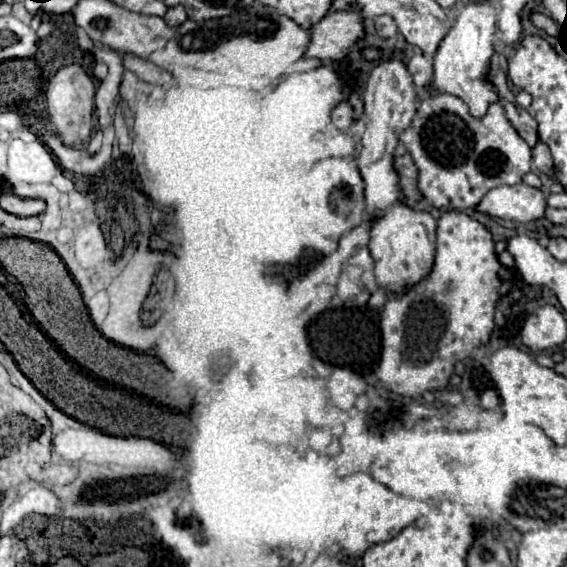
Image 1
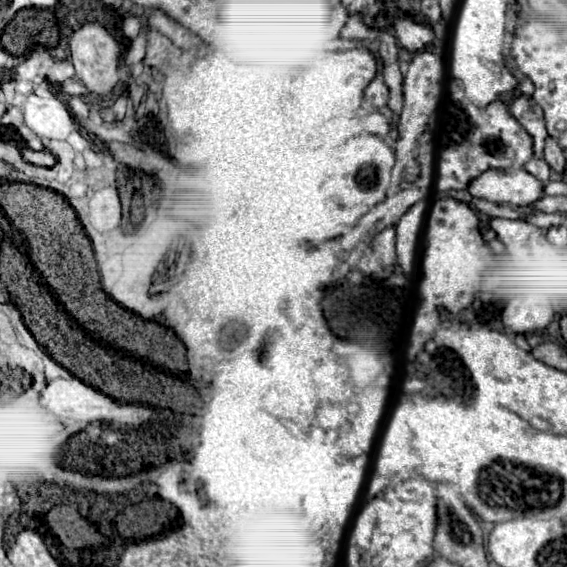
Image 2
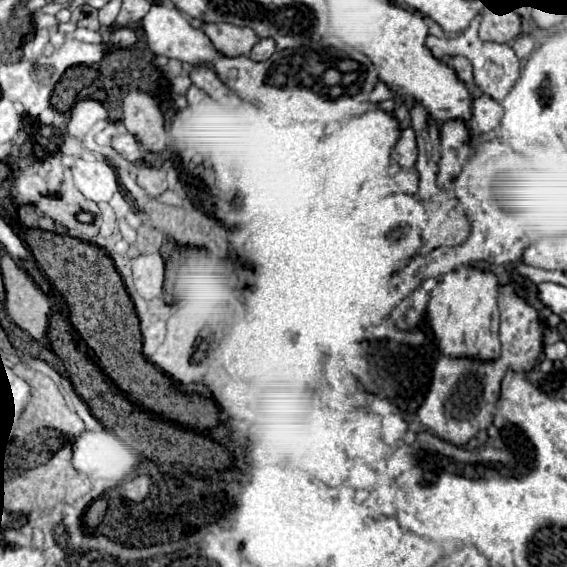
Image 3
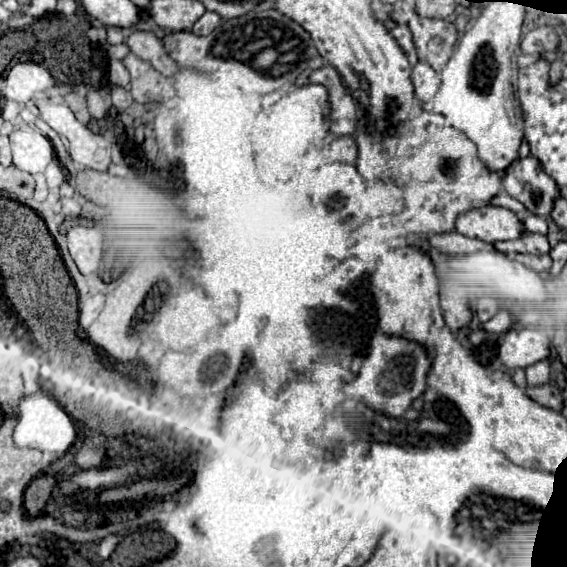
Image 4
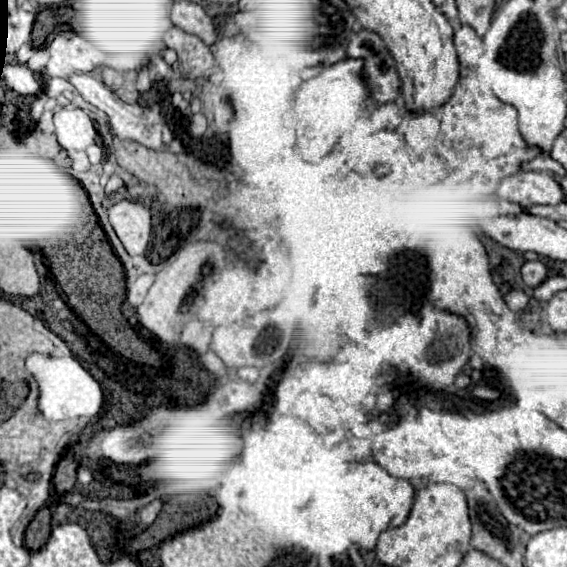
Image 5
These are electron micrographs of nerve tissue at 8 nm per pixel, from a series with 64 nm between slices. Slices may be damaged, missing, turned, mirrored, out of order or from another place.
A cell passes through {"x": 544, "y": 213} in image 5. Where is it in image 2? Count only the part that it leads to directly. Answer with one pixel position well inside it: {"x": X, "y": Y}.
{"x": 547, "y": 204}

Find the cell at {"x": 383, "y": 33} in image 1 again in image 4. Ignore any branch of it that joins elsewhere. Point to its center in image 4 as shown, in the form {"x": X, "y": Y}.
{"x": 401, "y": 34}

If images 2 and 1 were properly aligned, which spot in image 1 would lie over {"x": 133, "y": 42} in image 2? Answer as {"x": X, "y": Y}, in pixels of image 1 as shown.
{"x": 107, "y": 82}

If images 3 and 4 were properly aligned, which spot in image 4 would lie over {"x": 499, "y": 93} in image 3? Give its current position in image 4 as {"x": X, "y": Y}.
{"x": 438, "y": 65}

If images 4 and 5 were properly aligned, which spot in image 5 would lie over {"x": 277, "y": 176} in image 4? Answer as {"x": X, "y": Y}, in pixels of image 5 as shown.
{"x": 322, "y": 147}

